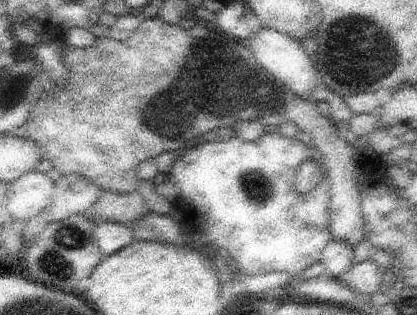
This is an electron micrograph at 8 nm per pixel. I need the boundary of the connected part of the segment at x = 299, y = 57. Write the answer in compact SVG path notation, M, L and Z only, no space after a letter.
M261 29L257 31L249 41L245 41L247 49L253 53L255 61L265 67L265 71L269 71L269 75L273 75L273 79L277 79L279 83L283 83L285 87L289 87L289 91L293 91L293 95L309 101L313 99L313 89L321 83L319 71L311 61L311 55L307 55L305 49L301 49L301 43L281 31L275 29Z

